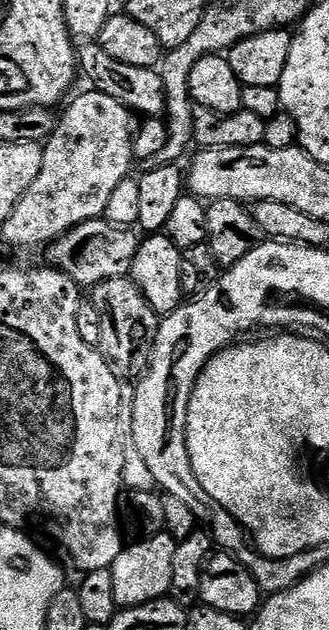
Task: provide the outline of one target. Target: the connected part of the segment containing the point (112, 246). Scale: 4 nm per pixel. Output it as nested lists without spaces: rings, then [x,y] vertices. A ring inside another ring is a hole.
[[[103,218],[87,220],[47,245],[47,263],[65,272],[81,289],[91,290],[110,278],[128,276],[140,249],[140,241],[141,237],[135,231],[119,228]]]

